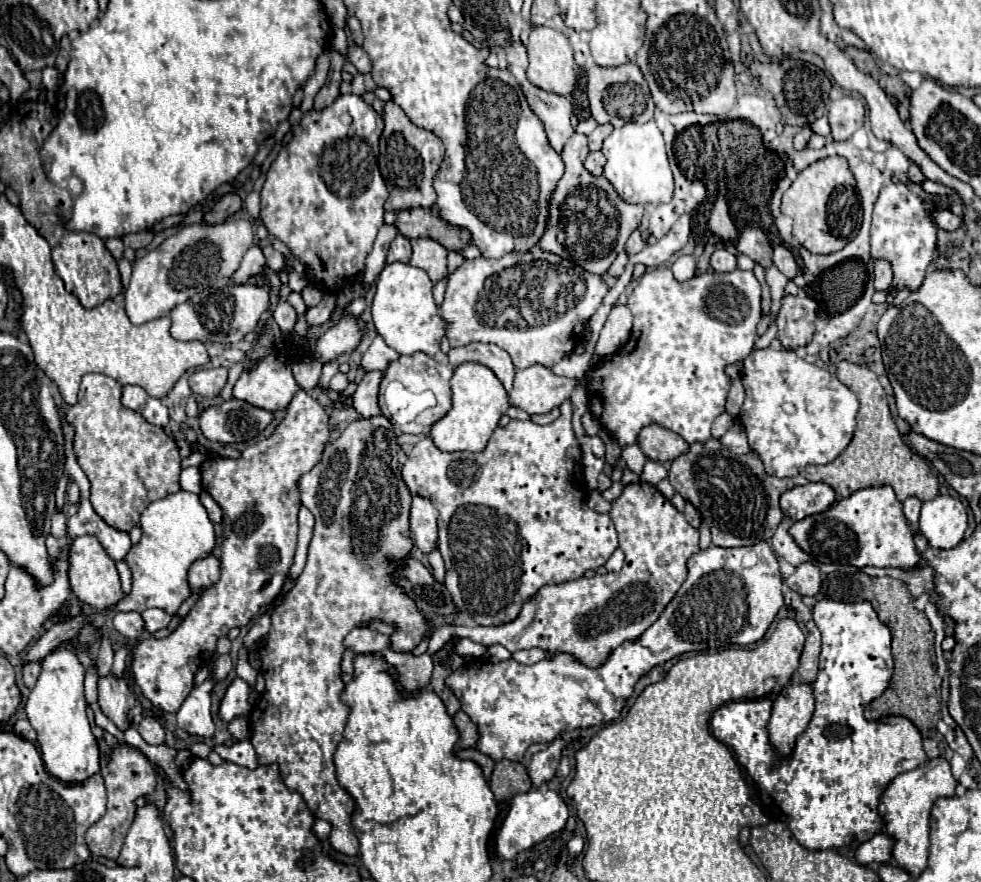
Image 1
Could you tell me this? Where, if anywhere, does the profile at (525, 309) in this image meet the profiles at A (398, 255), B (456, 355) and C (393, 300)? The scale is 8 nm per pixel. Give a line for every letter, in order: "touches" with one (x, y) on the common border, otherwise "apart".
A: apart
B: touches (491, 343)
C: touches (444, 322)

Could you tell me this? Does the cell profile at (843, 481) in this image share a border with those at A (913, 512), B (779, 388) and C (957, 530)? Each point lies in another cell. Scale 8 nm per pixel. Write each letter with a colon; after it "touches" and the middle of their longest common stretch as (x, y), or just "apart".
A: touches (915, 497)
B: touches (854, 427)
C: touches (932, 499)

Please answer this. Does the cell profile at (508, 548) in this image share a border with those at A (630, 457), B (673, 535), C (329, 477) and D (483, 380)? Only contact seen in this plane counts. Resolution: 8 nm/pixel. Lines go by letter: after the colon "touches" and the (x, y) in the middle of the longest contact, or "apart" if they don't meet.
A: apart
B: touches (529, 599)
C: touches (404, 481)
D: touches (461, 450)

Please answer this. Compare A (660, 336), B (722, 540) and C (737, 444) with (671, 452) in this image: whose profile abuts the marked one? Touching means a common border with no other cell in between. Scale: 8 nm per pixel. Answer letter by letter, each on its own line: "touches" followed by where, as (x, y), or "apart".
A: touches (663, 427)
B: touches (681, 454)
C: apart

